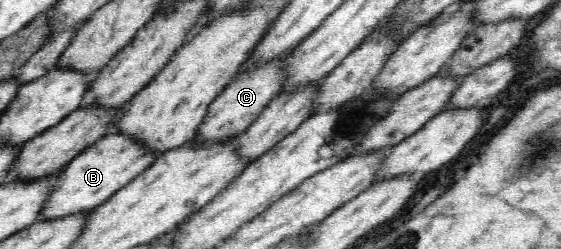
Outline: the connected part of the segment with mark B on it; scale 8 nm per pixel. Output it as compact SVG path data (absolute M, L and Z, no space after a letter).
M121 133L105 135L96 143L77 154L61 171L54 190L45 200L39 220L62 219L65 215L75 215L81 211L92 211L105 203L116 191L128 184L134 177L145 171L157 157L151 154L141 141Z

